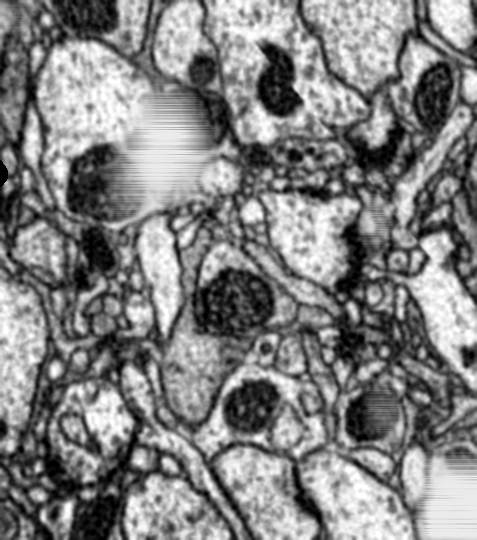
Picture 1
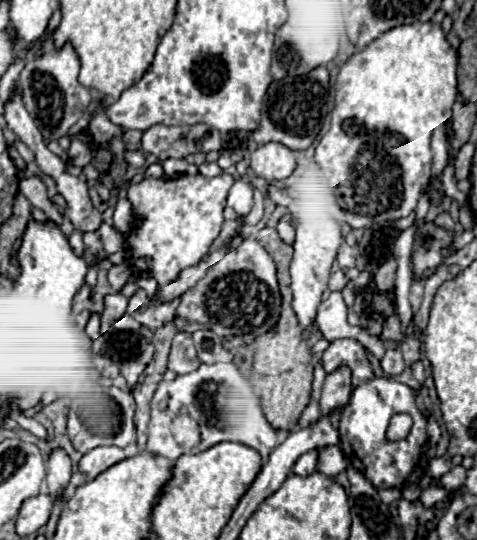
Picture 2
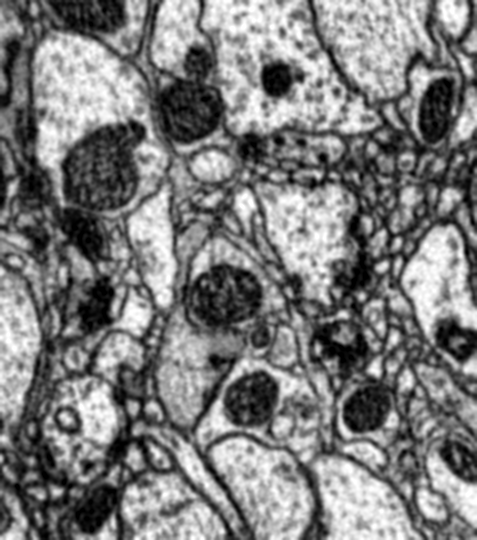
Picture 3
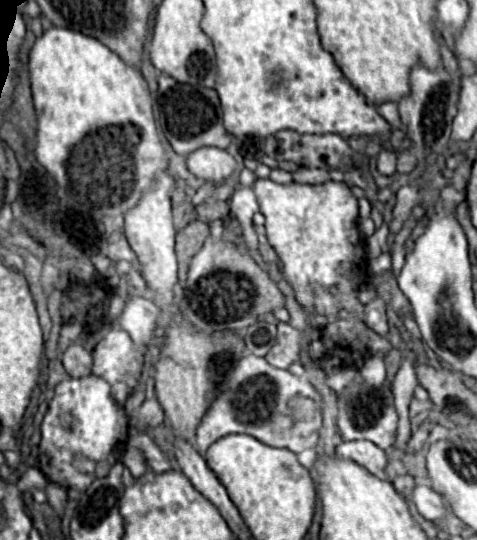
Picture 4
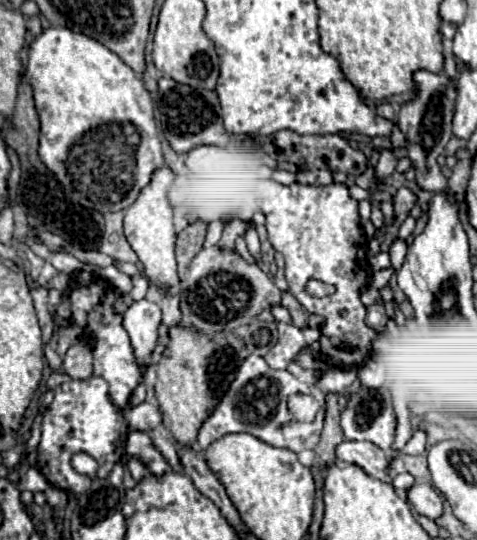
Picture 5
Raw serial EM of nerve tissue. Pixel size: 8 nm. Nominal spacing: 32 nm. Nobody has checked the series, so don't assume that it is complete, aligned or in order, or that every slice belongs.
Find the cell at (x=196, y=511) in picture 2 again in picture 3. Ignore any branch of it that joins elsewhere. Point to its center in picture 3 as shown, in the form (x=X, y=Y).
(x=274, y=495)

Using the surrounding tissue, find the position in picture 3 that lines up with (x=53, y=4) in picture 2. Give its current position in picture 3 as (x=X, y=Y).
(x=432, y=10)

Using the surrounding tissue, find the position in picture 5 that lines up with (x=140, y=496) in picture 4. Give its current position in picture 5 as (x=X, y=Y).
(x=140, y=496)

